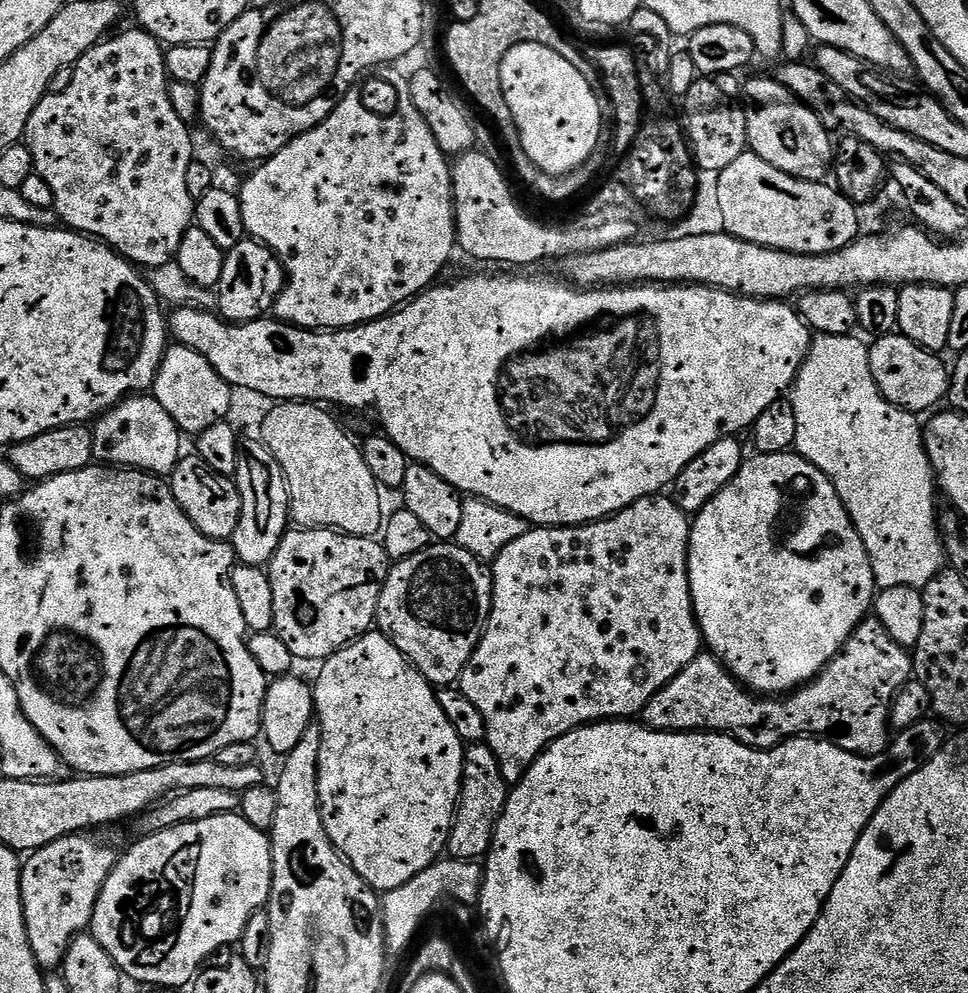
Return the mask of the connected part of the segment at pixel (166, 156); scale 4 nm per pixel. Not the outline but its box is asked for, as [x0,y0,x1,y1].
[23,26,194,270]

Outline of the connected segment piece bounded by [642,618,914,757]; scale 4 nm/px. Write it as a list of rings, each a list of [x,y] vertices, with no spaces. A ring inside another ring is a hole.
[[[865,618],[854,630],[854,634],[850,634],[850,638],[842,646],[842,650],[834,659],[829,662],[818,675],[809,680],[802,688],[796,689],[795,692],[781,694],[775,698],[769,698],[759,695],[740,683],[739,680],[733,678],[728,673],[726,667],[717,656],[711,652],[704,650],[700,655],[694,658],[694,662],[690,662],[690,666],[686,666],[681,672],[672,679],[666,687],[658,690],[658,694],[654,694],[654,698],[650,698],[650,702],[644,707],[642,713],[643,723],[647,724],[654,732],[722,732],[732,736],[735,740],[740,740],[747,748],[776,748],[783,744],[786,740],[794,740],[798,736],[810,736],[821,740],[829,740],[831,744],[837,744],[842,750],[852,752],[856,756],[876,756],[879,752],[886,752],[890,743],[890,713],[892,711],[892,701],[896,698],[896,693],[913,679],[912,657],[909,649],[903,648],[898,642],[894,642],[894,638],[890,638],[890,634],[886,634],[886,626],[882,626],[882,622],[875,618]]]

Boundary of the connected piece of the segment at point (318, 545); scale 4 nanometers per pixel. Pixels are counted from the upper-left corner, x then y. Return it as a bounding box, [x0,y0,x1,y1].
[266,527,390,662]

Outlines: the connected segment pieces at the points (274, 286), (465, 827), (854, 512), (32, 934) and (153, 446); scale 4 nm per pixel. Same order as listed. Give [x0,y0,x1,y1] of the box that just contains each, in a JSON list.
[[216,238,286,324],[446,743,510,861],[786,334,946,590],[20,834,118,970],[92,394,182,478]]

